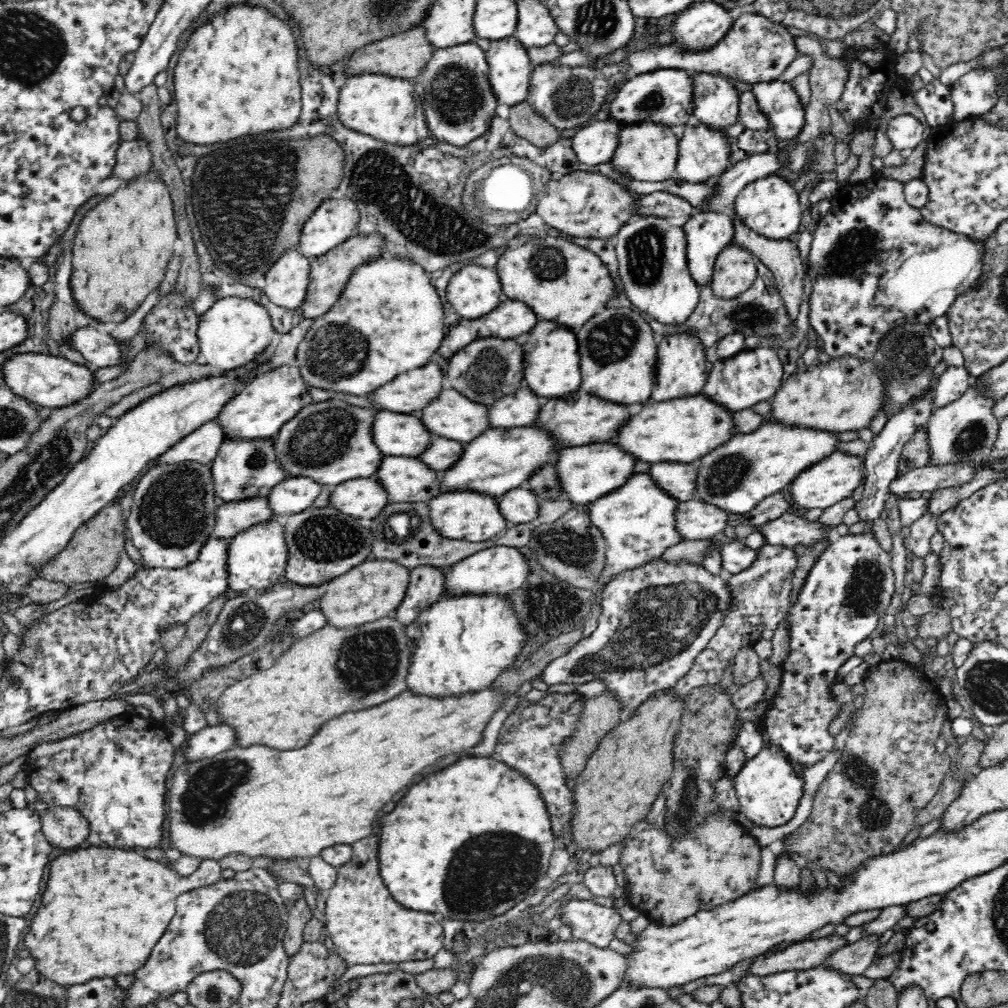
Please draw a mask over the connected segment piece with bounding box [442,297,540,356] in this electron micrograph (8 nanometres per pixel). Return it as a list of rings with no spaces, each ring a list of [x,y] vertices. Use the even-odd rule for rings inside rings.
[[[504,298],[488,314],[477,319],[462,318],[462,322],[456,324],[448,332],[448,340],[444,340],[442,354],[452,356],[456,350],[464,348],[478,337],[500,336],[504,339],[522,339],[536,326],[540,320],[534,313],[534,309],[526,301]]]

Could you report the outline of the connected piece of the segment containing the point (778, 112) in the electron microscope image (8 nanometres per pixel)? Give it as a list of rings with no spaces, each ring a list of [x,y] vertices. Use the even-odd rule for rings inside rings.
[[[778,78],[754,83],[749,87],[758,99],[758,106],[764,109],[764,113],[772,123],[772,130],[767,134],[779,141],[794,140],[806,124],[806,115],[804,104],[800,102],[800,96],[792,88],[792,84]]]

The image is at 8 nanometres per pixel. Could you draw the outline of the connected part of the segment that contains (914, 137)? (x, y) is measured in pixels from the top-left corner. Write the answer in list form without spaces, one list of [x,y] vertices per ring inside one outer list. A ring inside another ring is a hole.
[[[904,114],[889,120],[886,134],[894,149],[906,153],[924,140],[923,132],[924,126],[915,116]]]

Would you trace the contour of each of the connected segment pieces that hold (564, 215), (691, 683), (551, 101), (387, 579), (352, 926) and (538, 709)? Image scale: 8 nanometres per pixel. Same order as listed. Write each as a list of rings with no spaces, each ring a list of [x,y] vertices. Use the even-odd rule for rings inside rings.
[[[576,171],[548,182],[536,213],[545,224],[566,232],[569,237],[602,240],[616,236],[624,224],[640,215],[642,195],[630,192],[626,186],[602,172]]]
[[[764,544],[758,549],[758,560],[742,572],[725,575],[725,585],[729,592],[729,605],[723,614],[722,626],[707,643],[705,650],[696,658],[688,675],[678,680],[675,690],[679,698],[689,695],[696,688],[712,688],[733,666],[740,650],[753,648],[762,639],[764,630],[776,631],[785,620],[794,594],[794,570],[797,556],[793,550]]]
[[[548,61],[534,67],[526,101],[546,121],[558,130],[576,128],[602,110],[602,106],[631,78],[630,63],[620,61],[602,68],[589,66],[566,66],[560,62]]]
[[[368,559],[346,572],[344,576],[332,580],[322,597],[319,608],[326,615],[329,624],[337,628],[349,628],[370,623],[384,617],[402,604],[410,586],[411,568],[396,559]]]
[[[366,836],[352,843],[351,859],[336,867],[338,880],[328,890],[329,898],[324,910],[324,924],[328,935],[334,941],[338,955],[351,964],[378,964],[389,962],[408,962],[408,960],[426,960],[434,958],[438,950],[444,947],[444,929],[437,914],[410,910],[398,904],[380,876],[378,862],[378,836]]]
[[[576,691],[570,694],[562,694],[562,692],[544,694],[534,704],[524,701],[504,721],[495,745],[495,752],[500,754],[503,762],[522,772],[526,778],[534,782],[534,786],[538,786],[548,806],[553,838],[560,842],[570,832],[574,810],[576,810],[574,790],[570,788],[568,783],[570,778],[564,771],[561,750],[566,746],[566,740],[573,739],[572,736],[578,732],[584,706],[586,706],[586,698]]]

